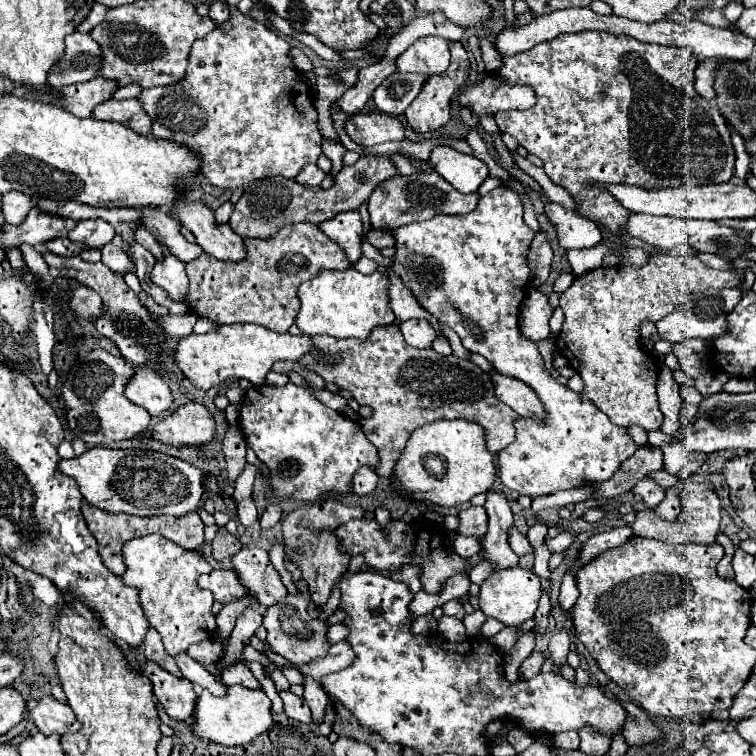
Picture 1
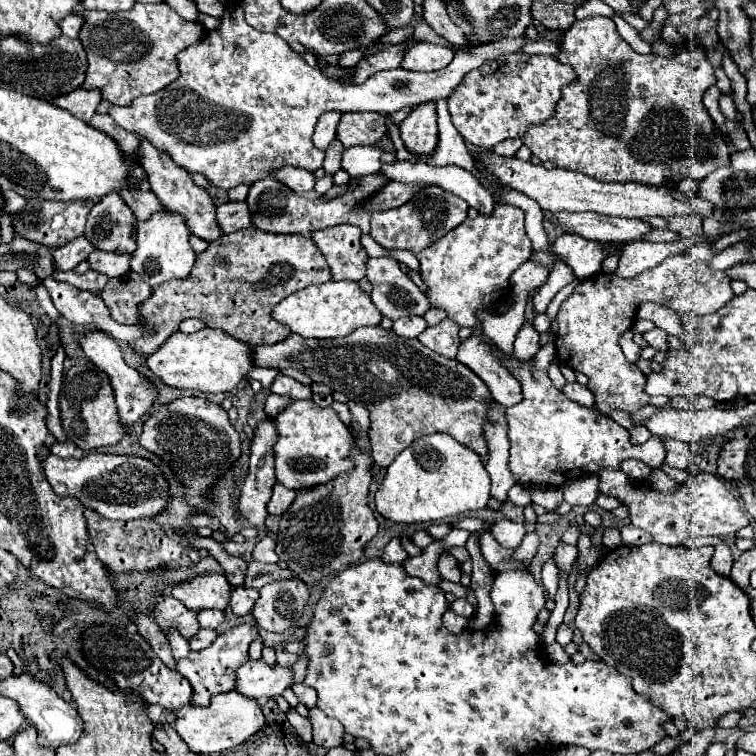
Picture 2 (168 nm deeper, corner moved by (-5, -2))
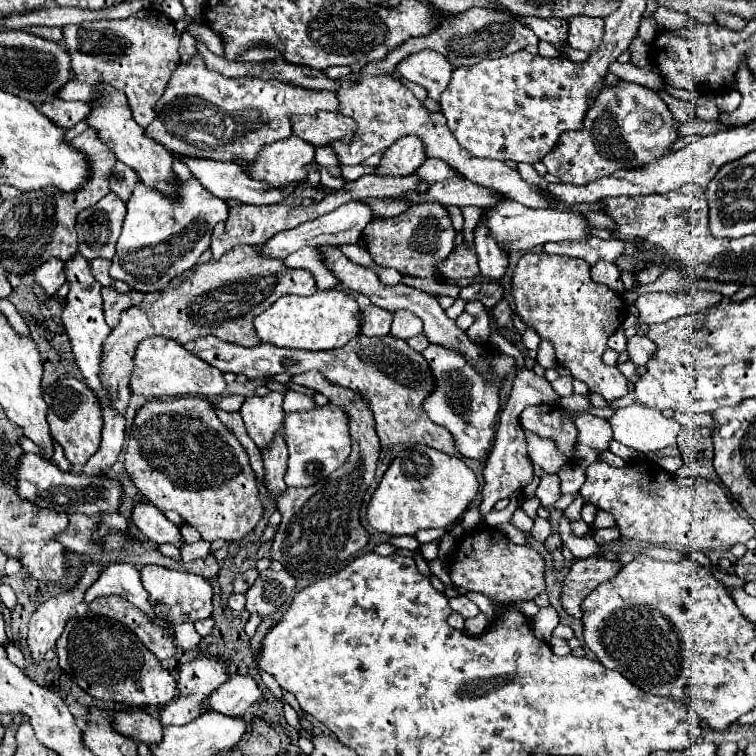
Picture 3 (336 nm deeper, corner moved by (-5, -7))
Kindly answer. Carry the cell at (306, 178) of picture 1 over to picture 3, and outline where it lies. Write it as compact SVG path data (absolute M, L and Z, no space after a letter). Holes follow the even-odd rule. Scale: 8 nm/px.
M181 158L181 160L189 166L189 170L201 182L201 186L221 200L235 198L247 204L277 204L277 202L283 202L289 194L293 194L299 186L299 184L285 184L281 188L269 188L265 180L253 180L237 162L215 162L215 160L203 160L203 158Z

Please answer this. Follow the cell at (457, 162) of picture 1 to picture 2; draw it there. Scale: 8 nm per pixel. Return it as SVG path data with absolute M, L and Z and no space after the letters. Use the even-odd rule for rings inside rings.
M397 161L393 165L385 165L383 175L393 181L401 181L401 183L403 181L405 183L423 181L423 183L439 185L445 191L451 191L457 197L461 197L463 201L467 201L469 207L479 211L479 215L491 215L493 207L495 207L491 193L487 189L483 189L481 183L477 183L477 179L469 171L459 169L455 165L431 167L431 165L425 165L423 161L419 161L415 165L407 163L407 161Z

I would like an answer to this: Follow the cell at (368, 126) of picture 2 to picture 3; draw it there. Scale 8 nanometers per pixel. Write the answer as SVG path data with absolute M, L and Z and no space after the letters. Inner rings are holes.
M319 112L315 118L293 116L291 120L293 134L313 146L329 146L333 140L345 140L345 144L349 144L349 140L353 140L353 132L357 132L357 124L339 112Z

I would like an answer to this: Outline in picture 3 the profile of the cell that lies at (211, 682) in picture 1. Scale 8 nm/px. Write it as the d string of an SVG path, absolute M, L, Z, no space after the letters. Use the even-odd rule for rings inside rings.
M115 562L107 566L101 572L101 576L91 584L91 588L85 592L83 604L89 606L95 598L111 596L111 594L129 600L133 606L141 608L141 612L145 612L149 620L153 620L153 624L159 624L161 628L169 628L169 632L173 632L173 624L165 618L157 618L157 614L153 612L153 604L149 604L149 592L145 592L141 584L139 570L135 570L131 564Z

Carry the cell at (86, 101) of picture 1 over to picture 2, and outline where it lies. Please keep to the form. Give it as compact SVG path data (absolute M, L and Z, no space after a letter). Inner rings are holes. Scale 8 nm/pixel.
M75 89L67 95L57 97L53 103L61 109L67 109L69 113L73 113L75 117L79 117L81 121L89 121L97 109L101 101L101 93L99 91L85 91L85 89Z

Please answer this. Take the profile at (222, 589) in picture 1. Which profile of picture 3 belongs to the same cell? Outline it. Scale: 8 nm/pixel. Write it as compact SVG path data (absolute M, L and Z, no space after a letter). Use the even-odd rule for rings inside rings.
M143 566L141 582L149 592L149 600L155 606L157 616L163 614L173 624L203 620L203 618L209 618L213 612L213 586L203 576L167 570L161 566Z

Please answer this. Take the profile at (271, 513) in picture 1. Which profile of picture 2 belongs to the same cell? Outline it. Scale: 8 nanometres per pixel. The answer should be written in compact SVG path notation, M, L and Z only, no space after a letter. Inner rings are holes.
M279 481L275 483L273 487L273 495L267 503L267 511L271 515L283 515L283 511L289 507L289 503L295 499L295 491L293 489L287 489L285 485L281 485Z

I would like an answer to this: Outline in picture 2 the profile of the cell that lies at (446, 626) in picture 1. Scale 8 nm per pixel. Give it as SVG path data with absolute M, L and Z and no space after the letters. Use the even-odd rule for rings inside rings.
M451 609L443 615L443 625L451 631L451 633L461 633L461 631L465 631L467 627L469 627L469 621L465 619L465 617L461 617L461 615L455 615Z

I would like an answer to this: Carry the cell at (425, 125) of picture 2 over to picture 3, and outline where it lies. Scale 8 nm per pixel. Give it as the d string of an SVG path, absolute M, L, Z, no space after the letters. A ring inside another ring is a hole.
M403 136L393 146L389 146L377 164L377 174L389 174L389 176L409 176L413 174L423 162L425 156L425 144L421 144L419 136Z

